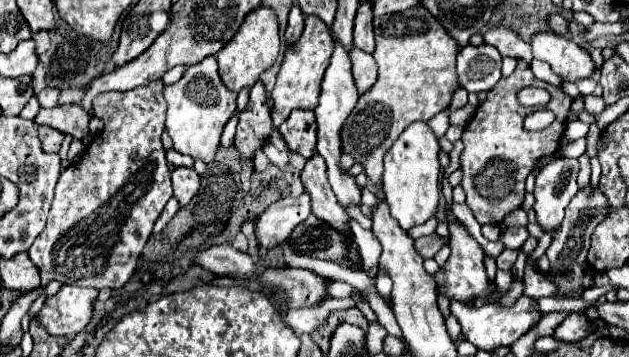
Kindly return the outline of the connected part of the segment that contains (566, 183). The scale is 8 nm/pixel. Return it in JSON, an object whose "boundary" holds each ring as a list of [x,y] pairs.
{"boundary":[[[556,158],[546,164],[536,176],[534,188],[534,212],[536,222],[544,232],[556,234],[562,224],[564,208],[578,192],[576,176],[578,176],[578,160],[574,158]]]}

